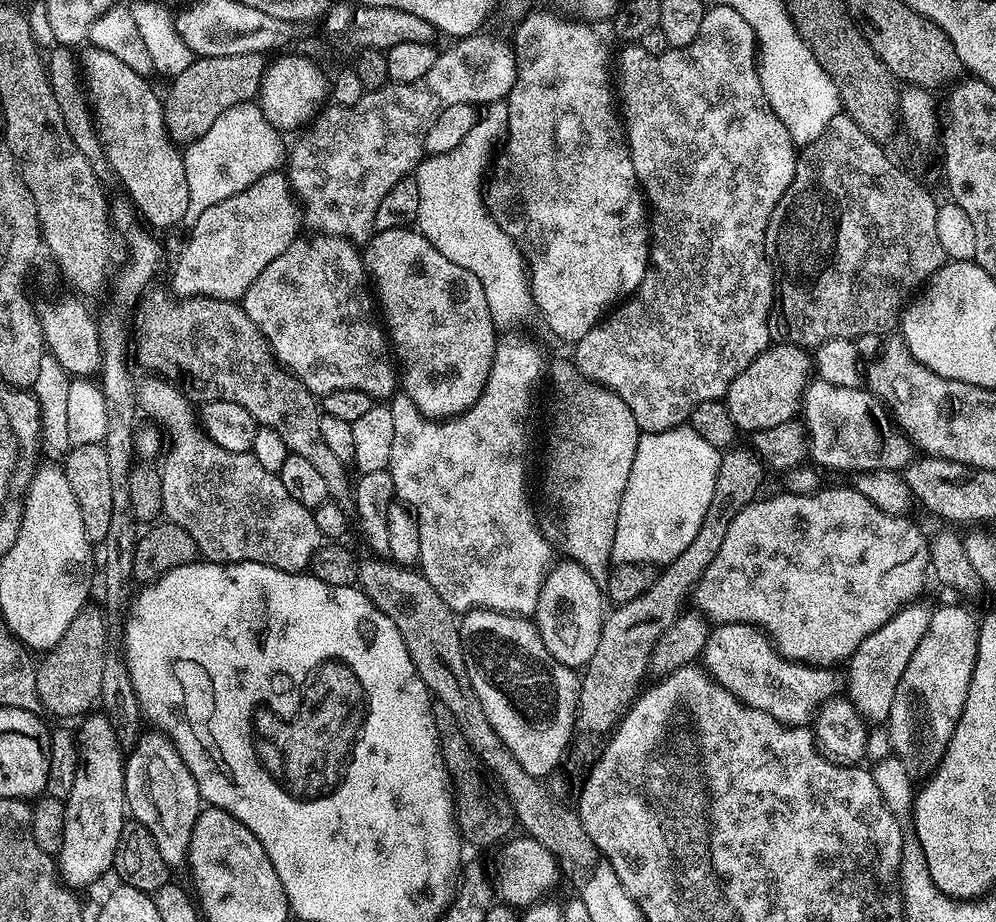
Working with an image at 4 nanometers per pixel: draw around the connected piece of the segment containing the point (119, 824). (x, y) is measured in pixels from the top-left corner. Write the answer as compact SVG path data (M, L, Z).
M96 710L79 721L80 765L74 790L70 790L64 810L64 842L58 867L65 883L92 884L113 871L120 835L126 823L124 765L126 752L111 715Z

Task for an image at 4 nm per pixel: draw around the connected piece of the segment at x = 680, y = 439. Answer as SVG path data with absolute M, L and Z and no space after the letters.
M681 426L662 430L661 432L645 432L638 442L638 450L634 454L634 466L630 470L630 482L626 482L626 494L622 494L622 506L618 510L618 526L614 530L614 546L612 547L612 559L616 564L655 564L657 566L667 566L698 534L698 526L706 518L706 510L710 510L710 498L714 498L714 482L718 478L720 469L721 449L710 446L710 442L704 441L698 434L694 434L691 426Z

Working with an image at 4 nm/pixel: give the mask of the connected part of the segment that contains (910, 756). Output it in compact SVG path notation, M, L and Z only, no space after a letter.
M946 605L937 607L933 611L930 626L922 642L918 642L918 650L914 650L914 658L910 658L910 666L906 666L906 674L902 674L902 682L898 682L898 690L894 690L894 706L890 706L890 714L886 721L888 740L892 743L891 751L898 758L902 758L902 762L910 770L924 768L927 764L935 765L954 734L956 723L964 709L974 662L978 654L979 633L977 617L972 617L964 606Z

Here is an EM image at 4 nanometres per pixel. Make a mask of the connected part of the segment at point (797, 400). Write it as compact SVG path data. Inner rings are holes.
M773 343L734 382L730 382L726 403L741 433L761 432L770 426L782 426L801 411L804 389L810 383L810 356L794 344ZM809 372L809 376L808 376Z

